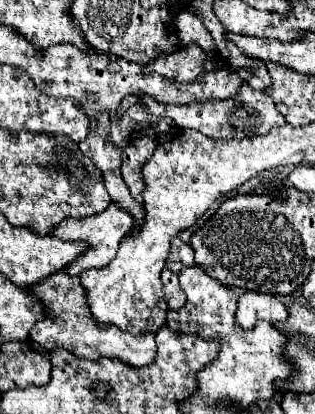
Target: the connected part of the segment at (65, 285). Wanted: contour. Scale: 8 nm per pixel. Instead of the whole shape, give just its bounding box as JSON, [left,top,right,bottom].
[31,272,157,368]

